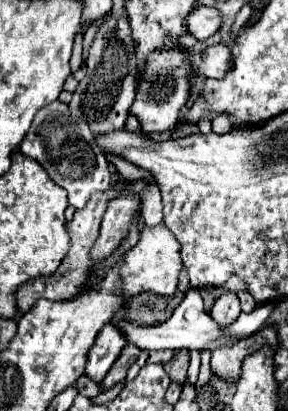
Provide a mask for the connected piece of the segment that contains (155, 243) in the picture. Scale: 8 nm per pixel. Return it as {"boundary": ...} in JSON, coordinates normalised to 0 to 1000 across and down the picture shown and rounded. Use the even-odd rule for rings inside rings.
{"boundary":[[[552,545],[531,555],[497,550],[490,574],[497,579],[483,584],[483,594],[434,618],[434,633],[427,633],[427,647],[413,662],[413,672],[427,681],[427,720],[448,725],[483,710],[538,710],[552,720],[608,715],[615,676],[635,652],[628,618],[622,618],[628,599],[615,589],[615,579],[594,569],[594,560],[580,560],[573,545]]]}

